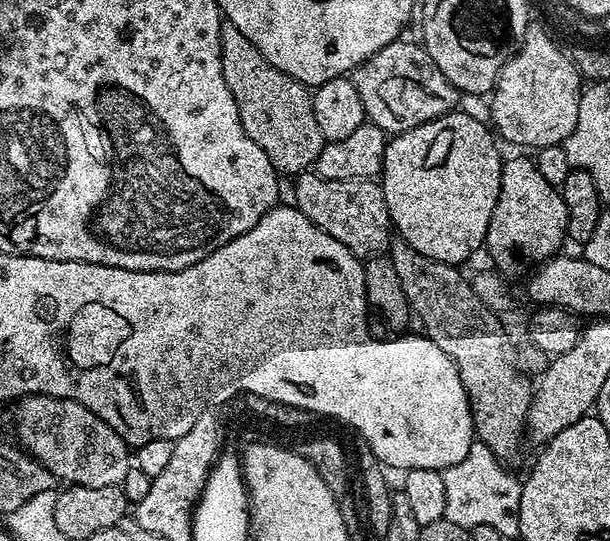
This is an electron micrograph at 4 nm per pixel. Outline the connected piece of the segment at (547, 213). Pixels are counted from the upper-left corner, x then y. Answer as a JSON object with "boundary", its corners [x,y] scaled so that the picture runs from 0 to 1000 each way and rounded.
{"boundary":[[[844,283],[836,290],[826,292],[825,318],[821,320],[821,349],[815,364],[815,379],[808,386],[808,401],[802,409],[798,425],[798,445],[795,464],[805,470],[805,479],[813,486],[810,492],[820,503],[833,505],[843,494],[857,494],[862,486],[877,486],[889,490],[898,479],[915,473],[920,458],[916,455],[926,449],[930,442],[930,381],[923,370],[918,348],[900,342],[887,320],[880,320],[880,305],[875,292],[861,288],[857,283]]]}

